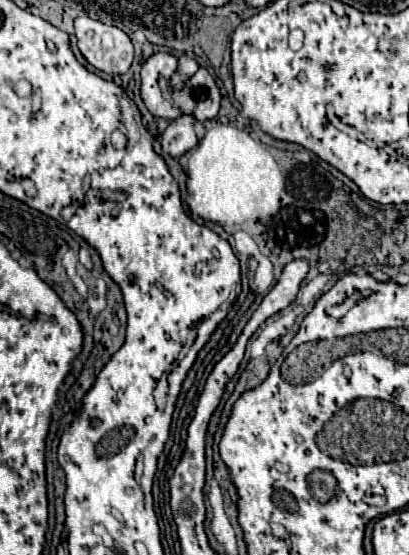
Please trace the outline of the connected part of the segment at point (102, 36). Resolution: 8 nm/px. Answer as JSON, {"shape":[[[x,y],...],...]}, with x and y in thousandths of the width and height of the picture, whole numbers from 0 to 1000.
{"shape":[[[218,31],[183,34],[188,85],[232,124],[267,135],[301,135],[325,114],[320,70],[276,45],[252,45]]]}

